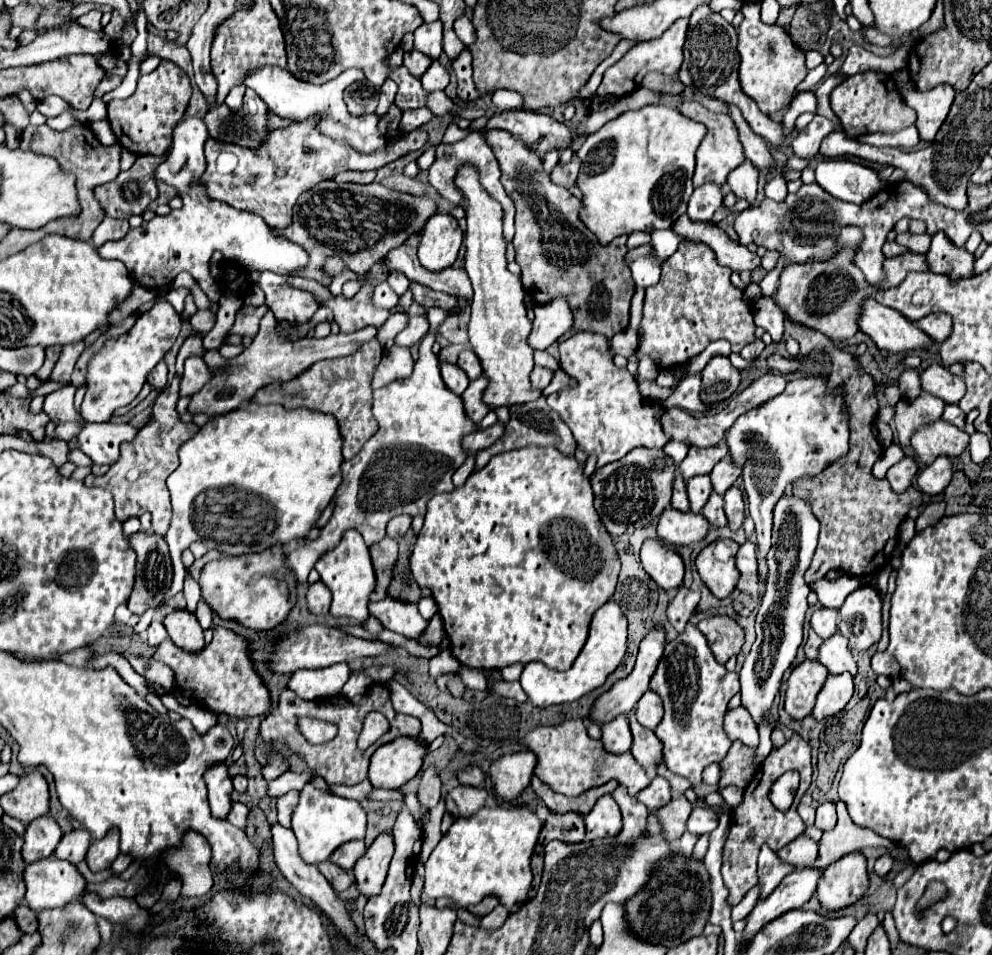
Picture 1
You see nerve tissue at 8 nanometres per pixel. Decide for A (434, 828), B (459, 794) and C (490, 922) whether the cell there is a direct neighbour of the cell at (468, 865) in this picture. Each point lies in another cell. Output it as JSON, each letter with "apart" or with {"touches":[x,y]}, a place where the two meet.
{"A":{"touches":[434,848]},"B":{"touches":[471,814]},"C":{"touches":[504,909]}}

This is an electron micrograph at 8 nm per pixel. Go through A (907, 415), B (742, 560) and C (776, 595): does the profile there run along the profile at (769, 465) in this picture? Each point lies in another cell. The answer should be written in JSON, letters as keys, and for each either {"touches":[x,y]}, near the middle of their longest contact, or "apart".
{"A":"apart","B":{"touches":[756,558]},"C":{"touches":[771,538]}}

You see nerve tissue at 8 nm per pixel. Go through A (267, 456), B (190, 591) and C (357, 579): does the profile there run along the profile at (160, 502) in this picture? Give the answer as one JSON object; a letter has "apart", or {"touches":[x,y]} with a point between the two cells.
{"A":{"touches":[168,477]},"B":"apart","C":"apart"}

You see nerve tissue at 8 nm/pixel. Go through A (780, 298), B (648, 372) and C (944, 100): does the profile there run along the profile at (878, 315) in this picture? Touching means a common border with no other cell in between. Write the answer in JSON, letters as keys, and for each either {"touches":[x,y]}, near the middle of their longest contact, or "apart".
{"A":{"touches":[859,310]},"B":"apart","C":"apart"}

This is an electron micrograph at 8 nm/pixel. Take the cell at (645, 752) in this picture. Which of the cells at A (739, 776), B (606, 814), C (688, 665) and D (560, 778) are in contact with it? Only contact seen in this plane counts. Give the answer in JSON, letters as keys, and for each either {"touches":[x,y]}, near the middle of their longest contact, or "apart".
{"A":"apart","B":"apart","C":{"touches":[661,745]},"D":{"touches":[638,763]}}

